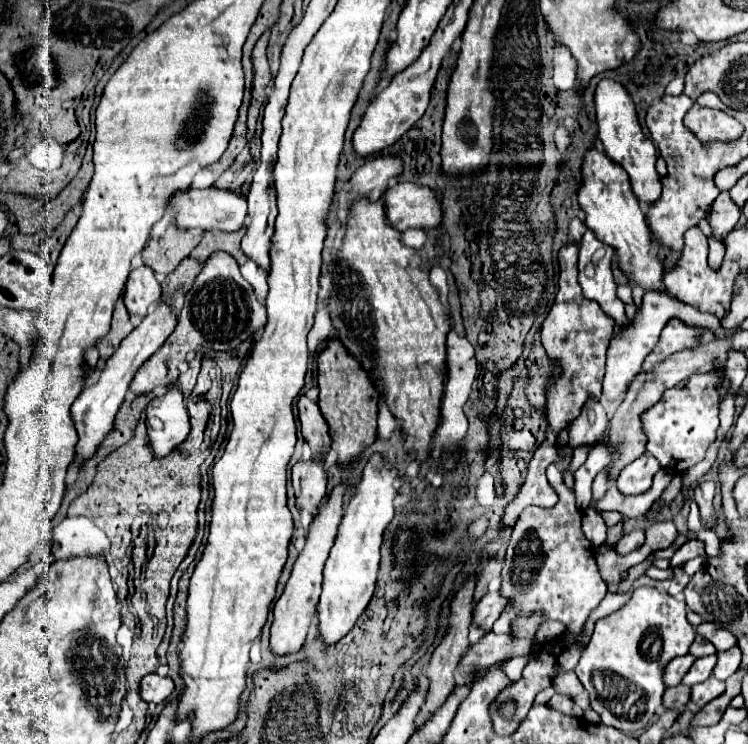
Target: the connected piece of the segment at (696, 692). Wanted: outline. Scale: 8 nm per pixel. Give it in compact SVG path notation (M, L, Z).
M708 678L706 682L700 682L700 684L692 686L690 702L694 702L696 706L704 706L710 700L714 700L716 696L720 696L722 692L724 692L724 682L716 680L716 678Z

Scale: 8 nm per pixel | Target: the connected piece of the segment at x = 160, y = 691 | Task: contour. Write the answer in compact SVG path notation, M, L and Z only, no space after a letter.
M146 674L140 680L140 698L146 702L164 702L174 690L174 682L166 676L158 676L158 674Z

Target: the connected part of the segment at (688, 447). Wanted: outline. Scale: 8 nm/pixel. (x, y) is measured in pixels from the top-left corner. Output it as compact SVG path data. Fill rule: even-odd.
M718 368L712 372L694 372L680 386L666 390L656 404L642 412L640 420L648 438L646 450L660 460L666 472L680 474L704 460L706 450L716 440L716 430L720 426L720 382L722 372Z

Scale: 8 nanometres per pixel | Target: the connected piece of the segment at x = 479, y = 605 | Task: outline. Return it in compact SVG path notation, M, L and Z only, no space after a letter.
M498 592L494 594L486 594L484 598L480 598L474 604L474 612L472 612L472 622L478 624L482 630L490 630L494 620L502 614L502 610L506 608L508 600L504 600Z

